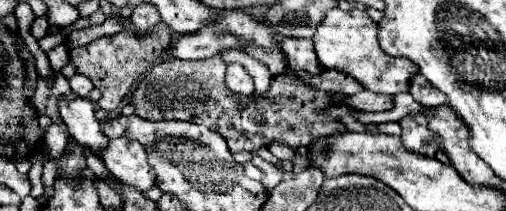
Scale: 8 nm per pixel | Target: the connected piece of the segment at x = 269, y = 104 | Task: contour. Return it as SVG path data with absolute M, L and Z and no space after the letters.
M218 55L204 61L166 59L158 65L152 65L148 73L144 73L144 77L140 77L140 81L136 83L132 95L136 115L150 121L180 119L204 123L226 139L232 153L256 153L260 147L272 141L284 141L290 147L300 147L312 143L322 135L332 135L344 127L336 119L318 113L320 107L332 105L328 91L316 91L294 79L286 81L282 75L272 77L270 89L264 97L236 97L224 83L224 69L226 65L218 59Z

